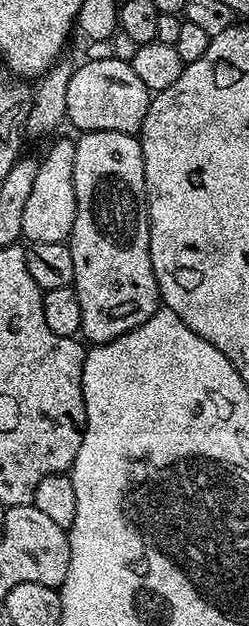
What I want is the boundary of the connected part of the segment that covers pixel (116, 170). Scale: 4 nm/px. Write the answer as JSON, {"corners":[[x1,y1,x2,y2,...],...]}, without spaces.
{"corners":[[110,130,85,132,79,138,74,150,76,217,68,249,74,254,74,287,82,306,80,332,95,346,142,326,162,301,150,262,148,199,139,139,131,132]]}

